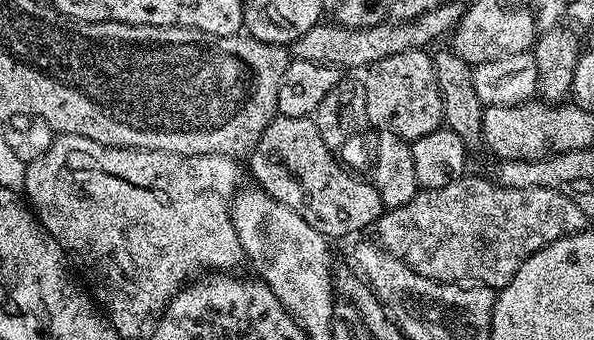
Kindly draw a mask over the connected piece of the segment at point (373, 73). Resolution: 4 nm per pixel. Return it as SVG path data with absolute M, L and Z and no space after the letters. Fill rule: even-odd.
M425 49L387 55L387 59L379 59L379 63L369 66L363 80L367 91L367 119L374 130L390 129L411 143L442 128L443 99L435 79L432 56L427 55Z

